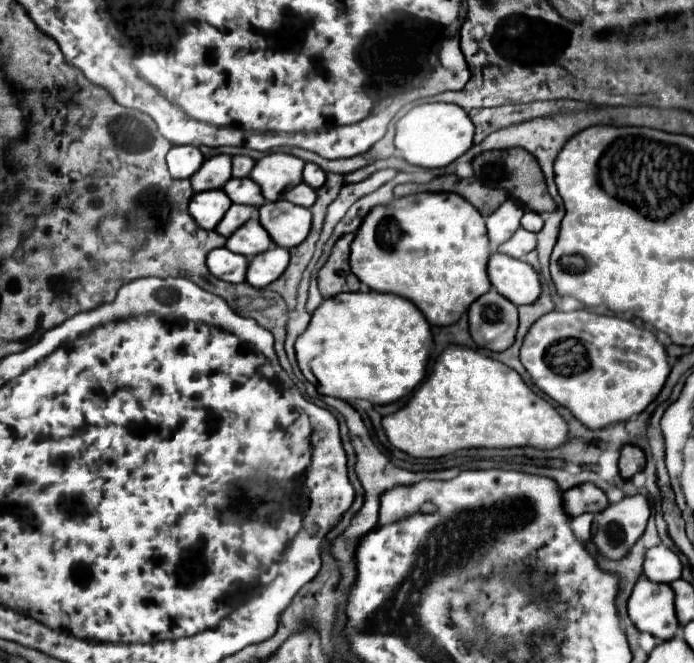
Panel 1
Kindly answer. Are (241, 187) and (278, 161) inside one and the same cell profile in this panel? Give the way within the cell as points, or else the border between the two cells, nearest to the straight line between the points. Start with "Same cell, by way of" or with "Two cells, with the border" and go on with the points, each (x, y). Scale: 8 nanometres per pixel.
Two cells, with the border (249, 177), (251, 177), (251, 180), (254, 180), (261, 187), (263, 198), (265, 198), (266, 201)

